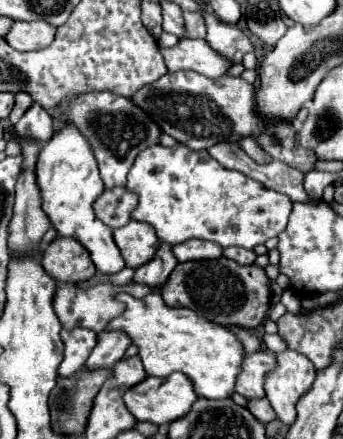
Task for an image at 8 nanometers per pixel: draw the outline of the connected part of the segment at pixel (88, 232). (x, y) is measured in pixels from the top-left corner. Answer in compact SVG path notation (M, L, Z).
M60 124L54 130L54 136L44 144L38 164L36 164L38 186L42 192L42 210L48 214L52 226L60 236L72 236L82 242L82 246L90 252L92 262L98 272L114 274L126 268L126 262L112 238L112 228L96 218L92 204L104 192L102 178L98 174L96 158L88 140L76 130L76 126Z

